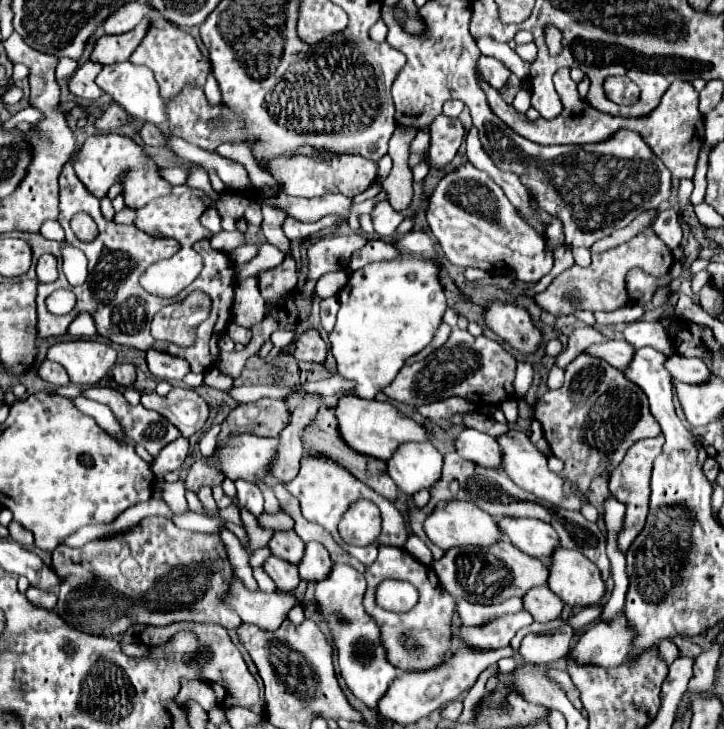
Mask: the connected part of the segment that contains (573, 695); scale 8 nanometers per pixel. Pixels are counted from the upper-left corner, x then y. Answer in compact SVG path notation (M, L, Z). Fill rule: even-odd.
M550 670L550 678L552 680L556 680L556 682L560 682L562 686L564 686L564 690L566 690L566 694L568 694L568 698L570 698L570 702L580 710L582 708L582 702L580 702L580 694L578 694L578 690L576 690L576 686L572 684L572 680L570 680L570 674L566 672L566 670Z

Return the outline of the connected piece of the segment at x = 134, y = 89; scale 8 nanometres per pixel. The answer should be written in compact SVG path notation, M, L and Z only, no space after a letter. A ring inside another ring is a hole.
M120 62L120 64L108 64L102 68L102 72L96 78L96 84L112 96L112 100L120 102L128 114L142 122L152 124L166 124L166 100L160 96L160 86L152 74L152 70L144 66L136 66L132 62Z

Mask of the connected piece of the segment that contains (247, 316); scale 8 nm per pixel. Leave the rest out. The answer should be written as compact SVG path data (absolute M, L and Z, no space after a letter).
M248 278L236 284L236 302L234 302L234 322L240 326L252 326L260 322L266 314L266 302L260 296L258 280Z

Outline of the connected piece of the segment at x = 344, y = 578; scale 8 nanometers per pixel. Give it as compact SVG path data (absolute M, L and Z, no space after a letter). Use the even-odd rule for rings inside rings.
M334 564L328 578L316 584L316 604L318 604L318 610L330 622L334 644L338 648L342 678L346 680L354 696L358 696L366 706L376 708L380 698L386 694L388 686L396 680L398 672L386 660L386 652L380 644L380 632L376 622L368 618L364 612L364 606L362 606L364 590L366 590L366 580L358 570L346 564ZM338 616L342 616L344 620L340 622Z

